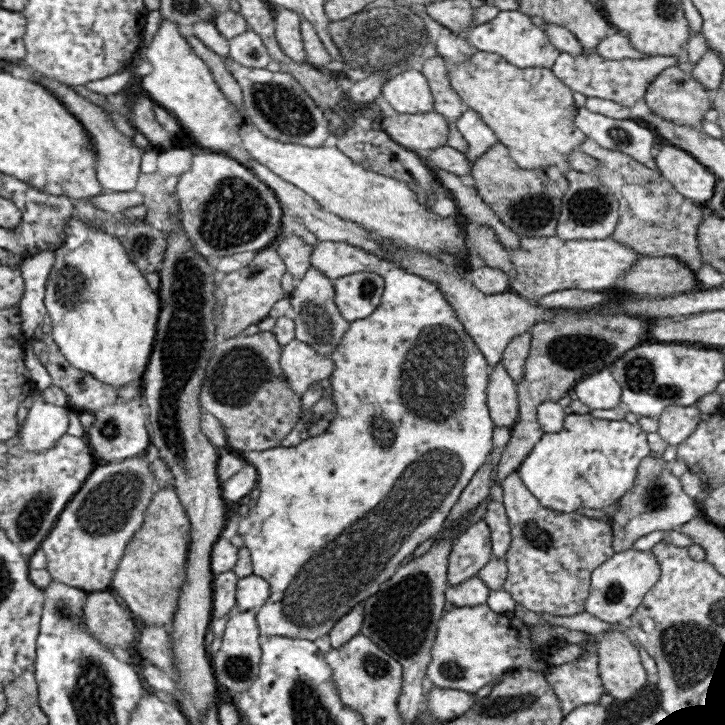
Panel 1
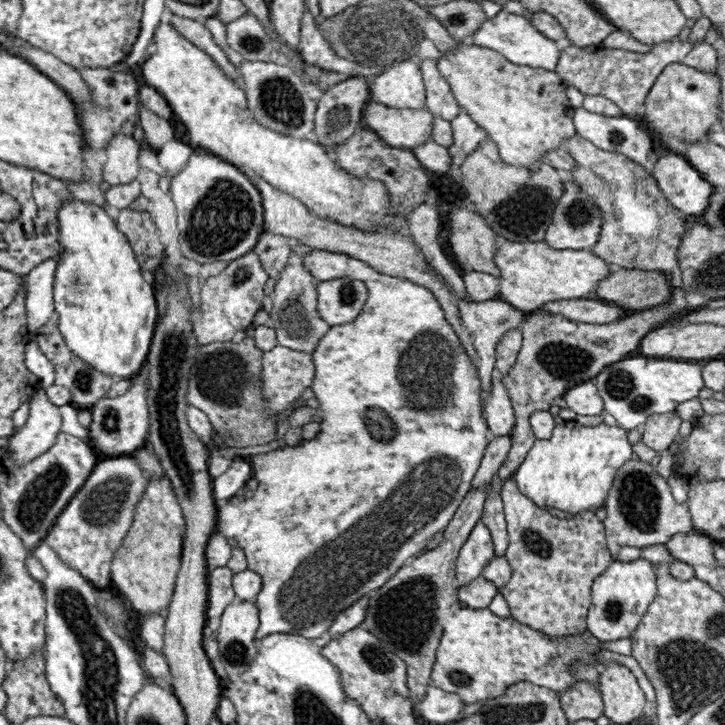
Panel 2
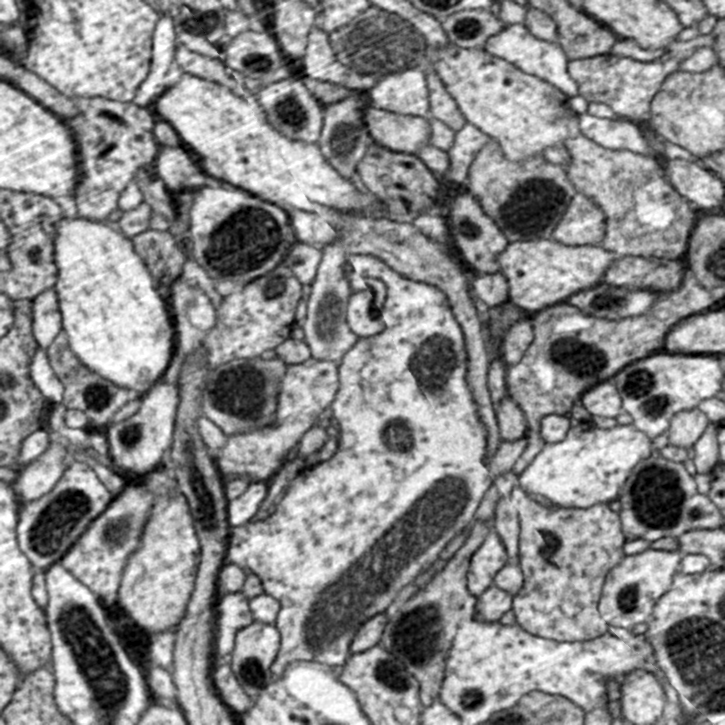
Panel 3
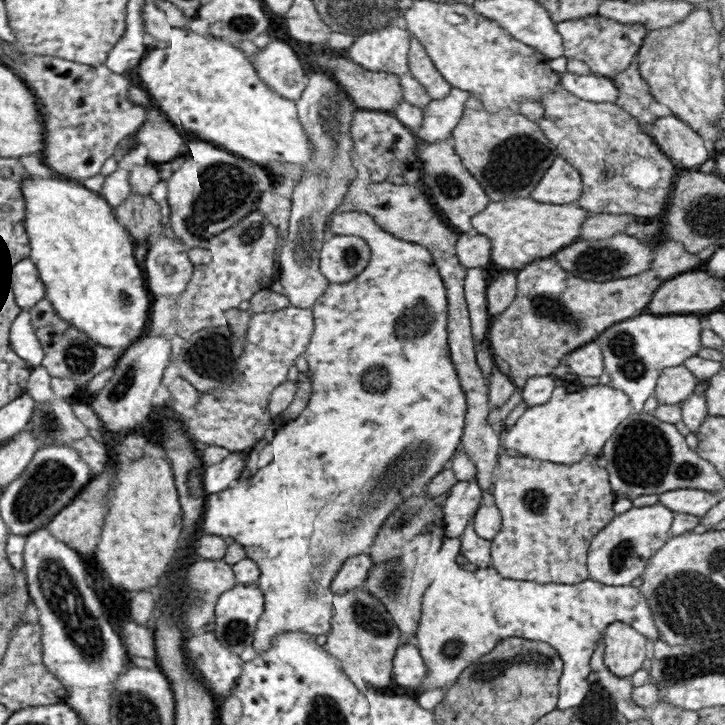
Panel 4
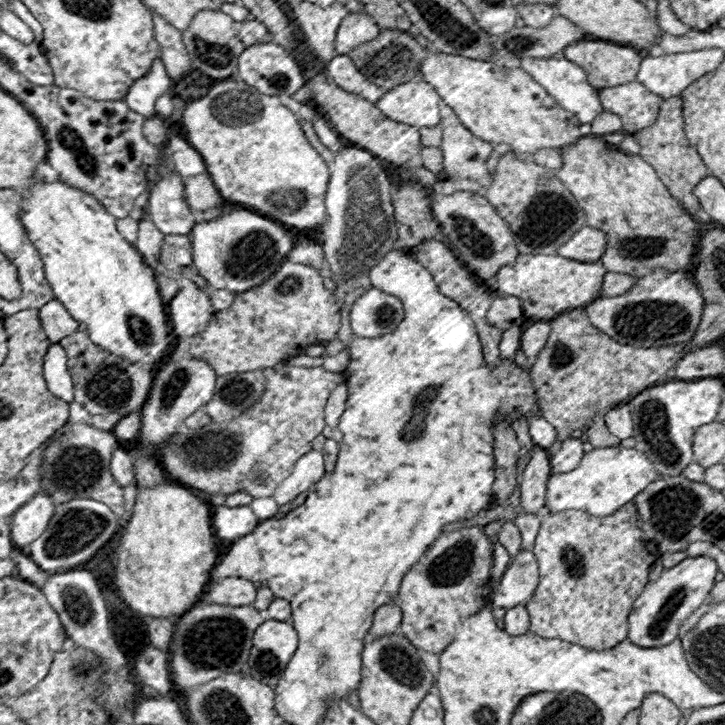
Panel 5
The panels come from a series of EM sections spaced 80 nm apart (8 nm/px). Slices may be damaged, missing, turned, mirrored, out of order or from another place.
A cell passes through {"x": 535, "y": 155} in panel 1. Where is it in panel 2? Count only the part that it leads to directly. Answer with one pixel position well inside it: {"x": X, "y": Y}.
{"x": 525, "y": 111}

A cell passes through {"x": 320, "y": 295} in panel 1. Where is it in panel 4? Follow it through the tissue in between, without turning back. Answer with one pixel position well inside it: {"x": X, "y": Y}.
{"x": 327, "y": 110}

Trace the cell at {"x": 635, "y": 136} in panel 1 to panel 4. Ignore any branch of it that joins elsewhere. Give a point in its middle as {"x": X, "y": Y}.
{"x": 594, "y": 88}

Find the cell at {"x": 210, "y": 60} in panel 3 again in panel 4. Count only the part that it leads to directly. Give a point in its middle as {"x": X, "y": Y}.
{"x": 158, "y": 24}

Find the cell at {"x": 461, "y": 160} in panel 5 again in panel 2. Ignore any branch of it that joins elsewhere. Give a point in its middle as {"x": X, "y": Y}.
{"x": 440, "y": 99}

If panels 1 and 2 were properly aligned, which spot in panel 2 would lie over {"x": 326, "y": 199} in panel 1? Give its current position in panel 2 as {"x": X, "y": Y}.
{"x": 312, "y": 201}

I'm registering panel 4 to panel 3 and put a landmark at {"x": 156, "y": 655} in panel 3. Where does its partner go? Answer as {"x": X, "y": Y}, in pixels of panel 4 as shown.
{"x": 142, "y": 622}

